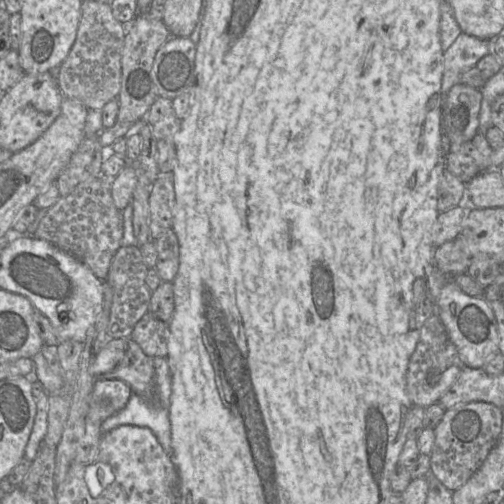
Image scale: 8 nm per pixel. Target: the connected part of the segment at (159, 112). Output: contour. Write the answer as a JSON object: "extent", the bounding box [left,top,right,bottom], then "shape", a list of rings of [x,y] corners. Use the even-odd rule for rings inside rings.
{"extent":[146,96,180,173],"shape":[[[158,96],[146,118],[157,144],[157,165],[160,173],[171,172],[175,166],[174,137],[180,129],[180,121],[174,112],[172,100]]]}

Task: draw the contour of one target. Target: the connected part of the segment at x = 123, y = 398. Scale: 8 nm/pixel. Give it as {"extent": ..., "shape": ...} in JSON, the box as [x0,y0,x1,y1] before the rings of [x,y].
{"extent":[90,379,132,422],"shape":[[[95,379],[90,400],[91,417],[103,422],[122,410],[132,395],[128,384],[118,379]]]}

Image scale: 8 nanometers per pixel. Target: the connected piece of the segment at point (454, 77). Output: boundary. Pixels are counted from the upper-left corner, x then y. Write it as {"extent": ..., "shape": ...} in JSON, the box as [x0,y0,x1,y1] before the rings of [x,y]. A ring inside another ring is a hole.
{"extent":[441,33,491,95],"shape":[[[461,33],[444,51],[444,72],[441,84],[442,95],[459,84],[460,76],[476,67],[478,61],[491,52],[491,41]]]}

